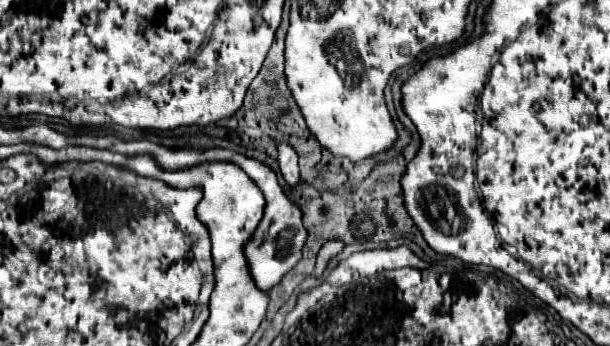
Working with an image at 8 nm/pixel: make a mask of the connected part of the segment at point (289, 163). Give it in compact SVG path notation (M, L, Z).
M280 142L278 144L278 164L280 164L280 172L284 176L284 180L294 186L298 180L300 180L300 172L298 172L298 154L296 150L286 144L286 142Z

